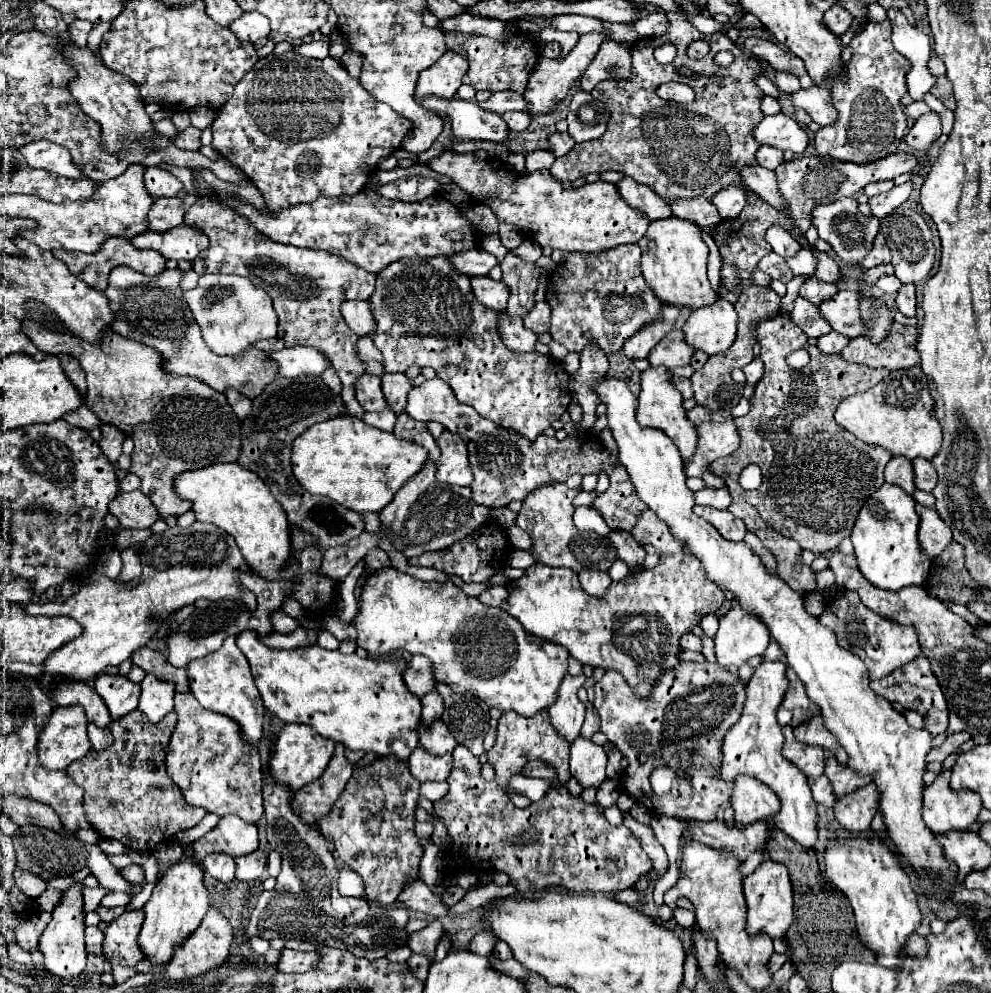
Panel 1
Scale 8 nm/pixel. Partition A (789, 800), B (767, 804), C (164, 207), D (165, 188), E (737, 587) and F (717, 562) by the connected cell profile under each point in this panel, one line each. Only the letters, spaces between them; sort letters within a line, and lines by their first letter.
A
B
C
D
E F

